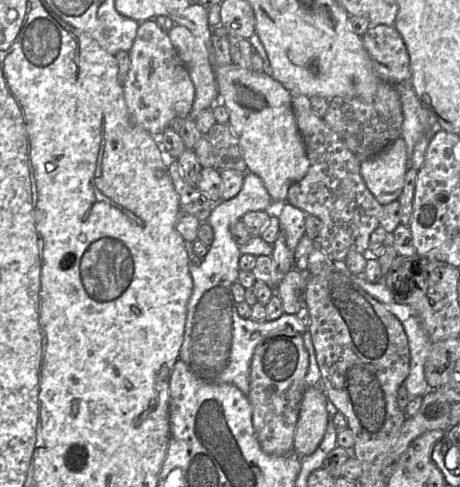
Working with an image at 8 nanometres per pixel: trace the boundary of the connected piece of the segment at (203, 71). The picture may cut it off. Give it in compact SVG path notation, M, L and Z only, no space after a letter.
M175 24L167 34L194 84L195 98L188 117L195 119L201 111L220 101L210 53L204 42L184 26Z

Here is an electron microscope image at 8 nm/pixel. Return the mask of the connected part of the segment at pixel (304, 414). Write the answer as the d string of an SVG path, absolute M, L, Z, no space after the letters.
M320 385L307 387L296 425L293 451L298 456L313 454L320 445L330 419L330 404Z

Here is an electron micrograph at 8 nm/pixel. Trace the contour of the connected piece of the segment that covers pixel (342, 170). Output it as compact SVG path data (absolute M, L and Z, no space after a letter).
M292 94L292 108L297 127L303 138L309 169L307 174L288 189L286 202L306 214L318 217L321 230L314 240L333 261L343 261L350 252L363 254L369 246L371 233L380 226L382 210L367 188L361 173L360 161L315 114L310 99L303 94Z

